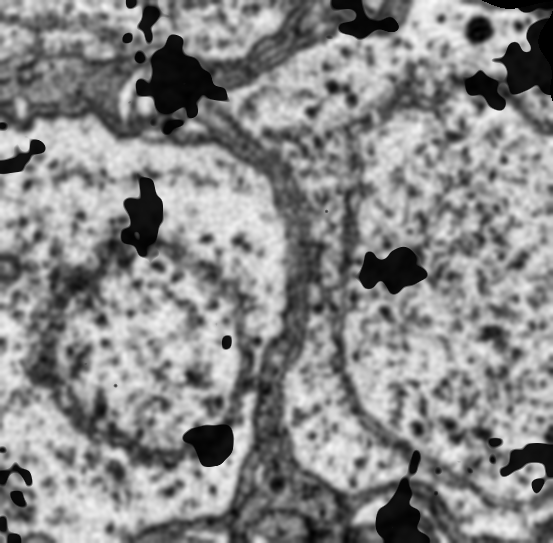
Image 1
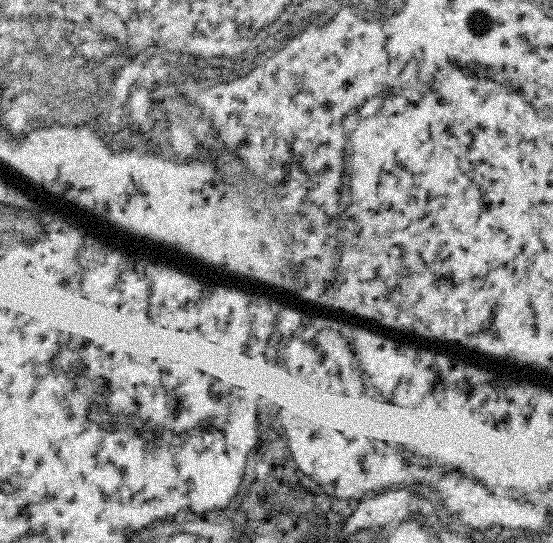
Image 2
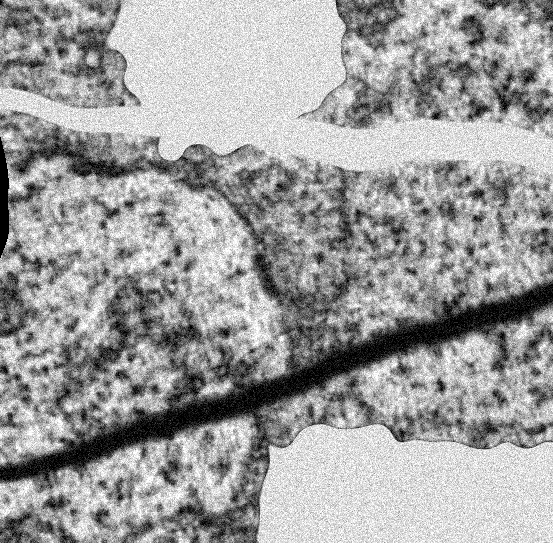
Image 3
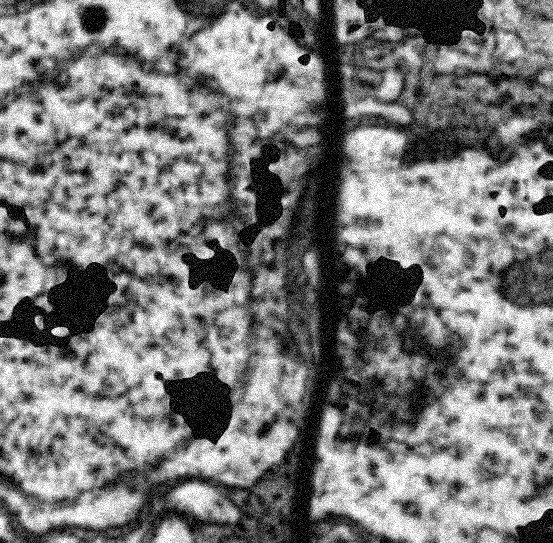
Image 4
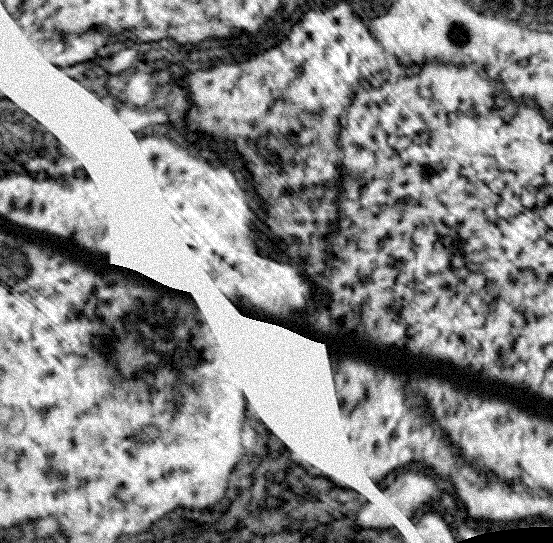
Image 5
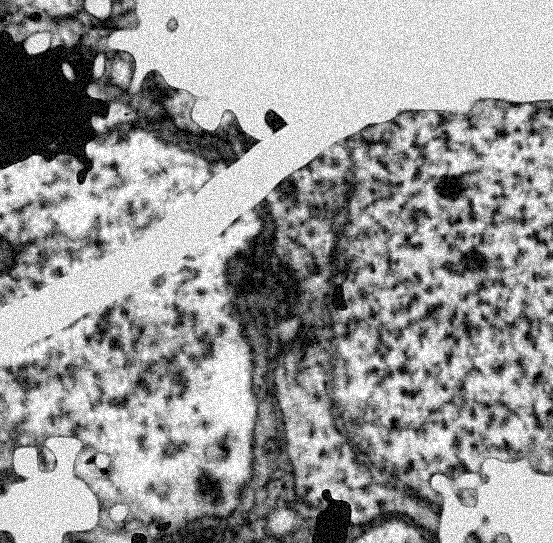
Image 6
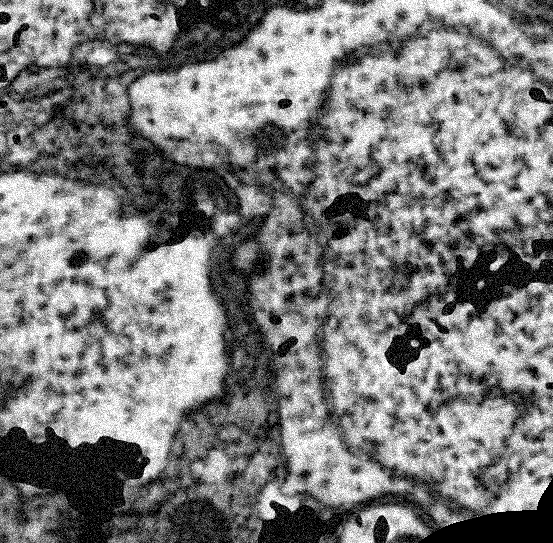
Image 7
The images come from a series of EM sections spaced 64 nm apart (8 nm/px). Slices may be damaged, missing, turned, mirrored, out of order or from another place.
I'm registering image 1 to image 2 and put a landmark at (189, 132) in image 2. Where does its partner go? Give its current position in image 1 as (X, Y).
(195, 123)

